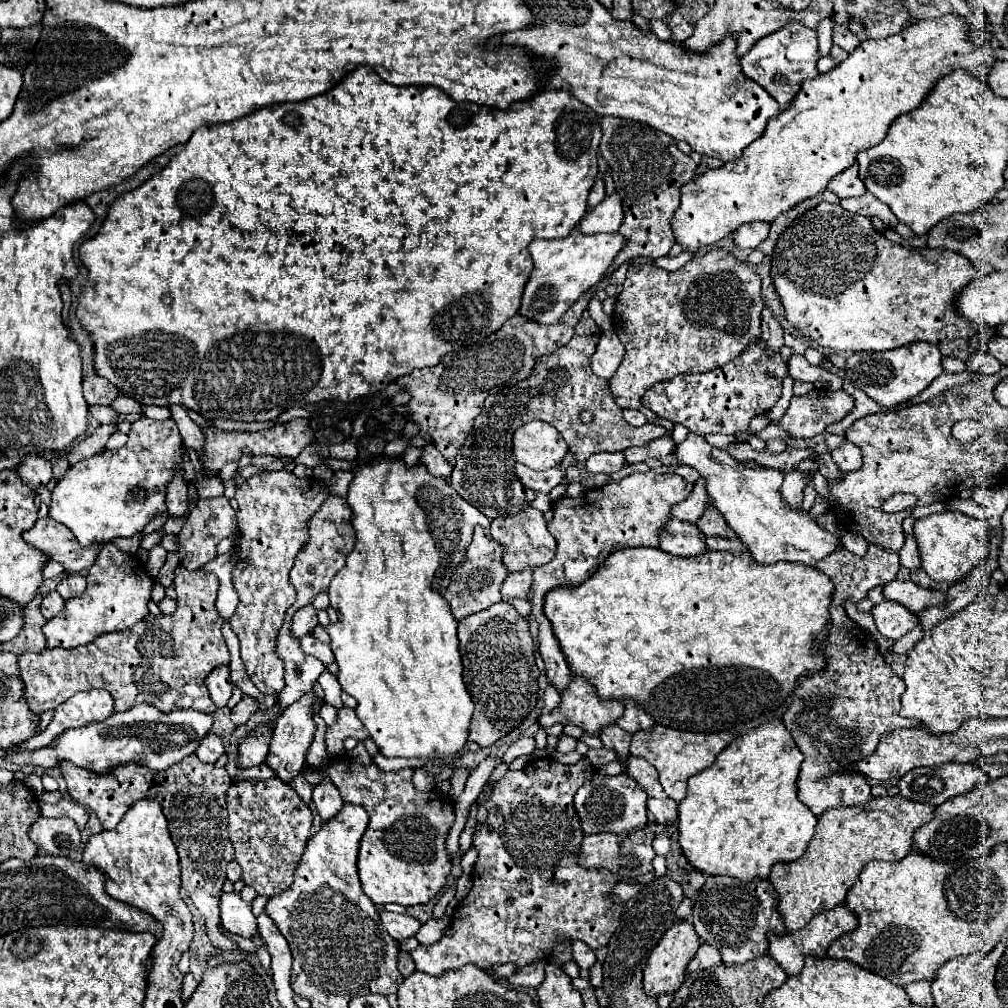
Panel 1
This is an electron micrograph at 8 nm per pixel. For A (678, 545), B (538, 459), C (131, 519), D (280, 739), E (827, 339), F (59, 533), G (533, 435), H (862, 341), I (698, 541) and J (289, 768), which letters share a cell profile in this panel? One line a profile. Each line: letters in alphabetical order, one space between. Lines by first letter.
A I
B G
C
D J
E H
F

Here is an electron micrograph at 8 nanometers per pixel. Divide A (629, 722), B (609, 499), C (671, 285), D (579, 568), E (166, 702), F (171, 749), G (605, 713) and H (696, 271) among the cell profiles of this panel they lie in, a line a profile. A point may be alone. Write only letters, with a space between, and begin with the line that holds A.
A
B D
C H
E
F
G

